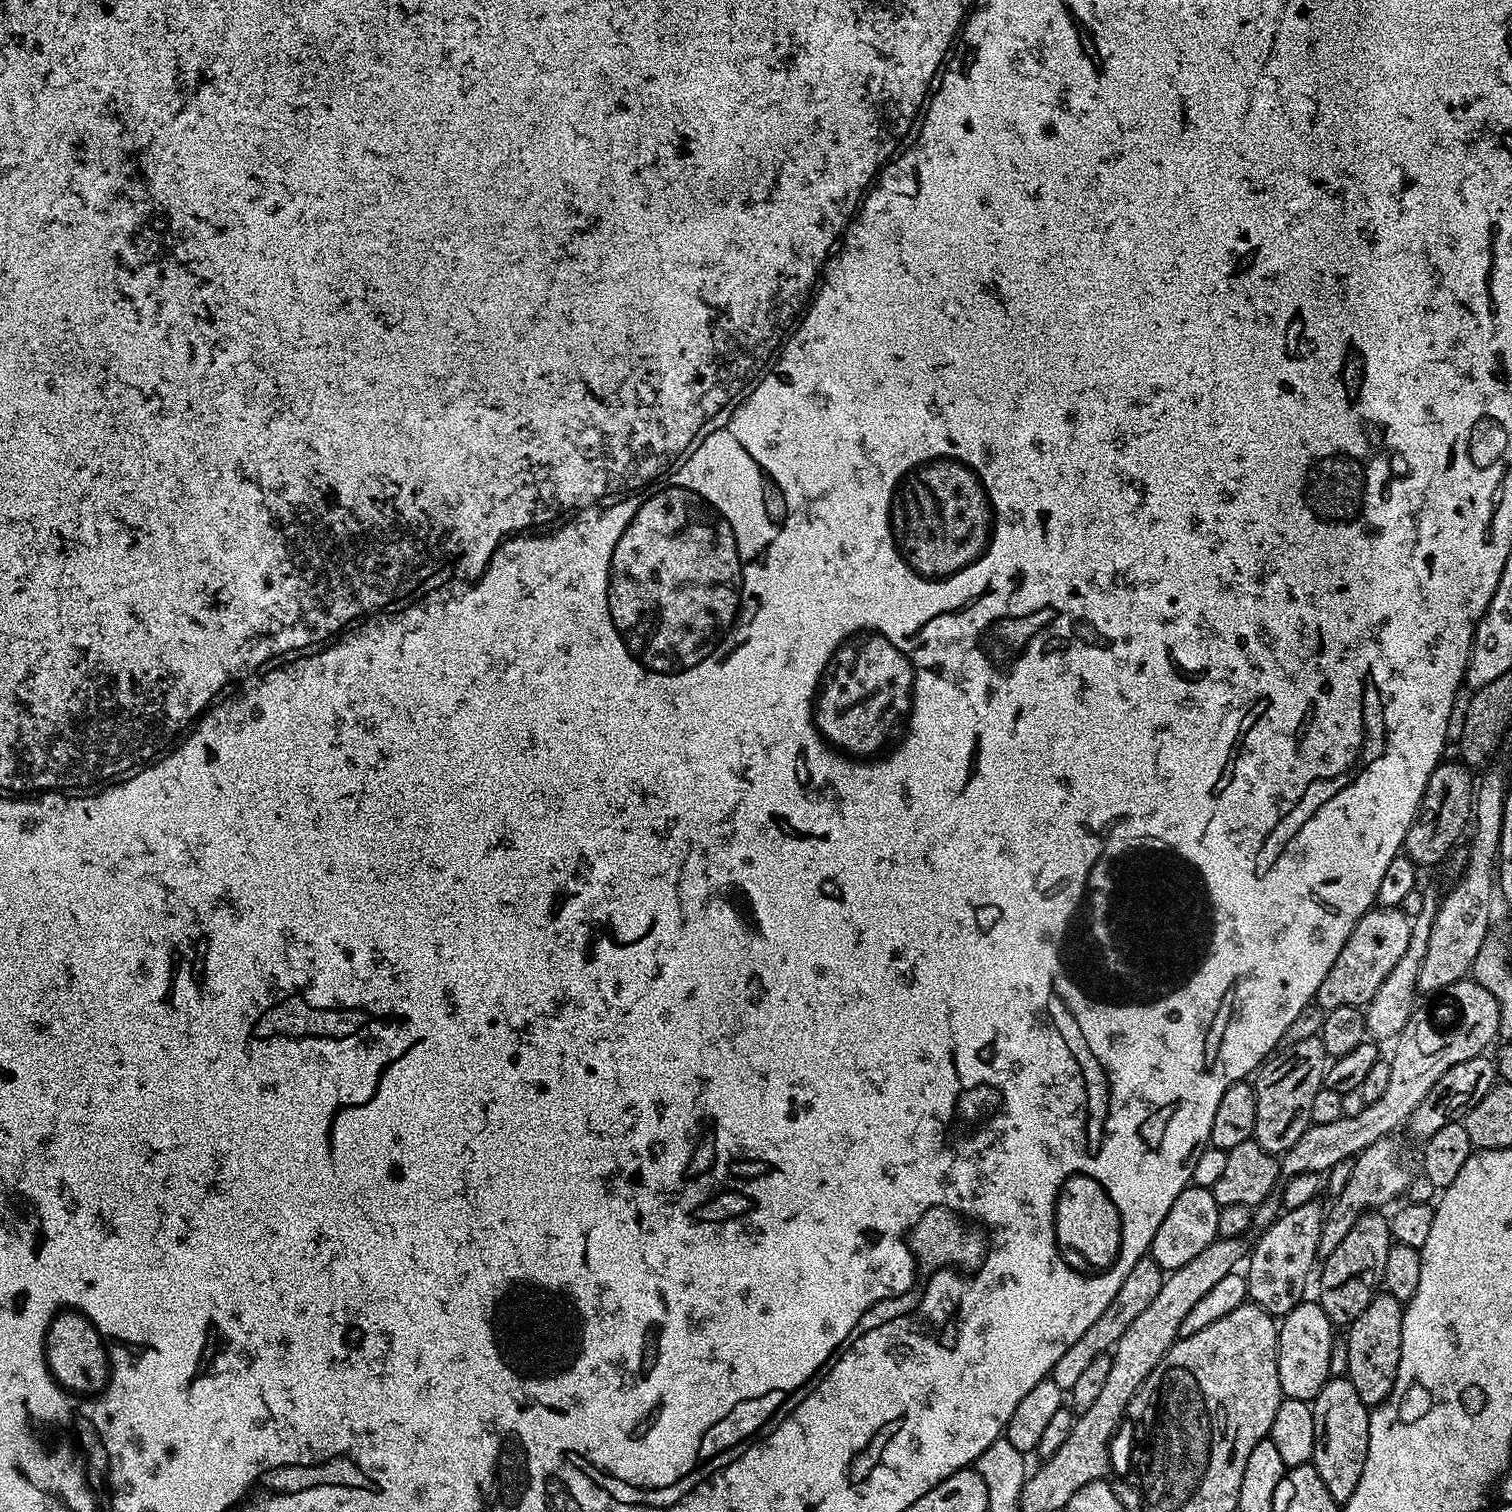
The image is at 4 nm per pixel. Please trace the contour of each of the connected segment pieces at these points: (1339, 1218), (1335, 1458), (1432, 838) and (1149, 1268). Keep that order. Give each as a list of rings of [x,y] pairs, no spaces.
[[[1385,1138],[1374,1142],[1355,1157],[1353,1170],[1346,1181],[1346,1186],[1341,1193],[1334,1196],[1333,1204],[1327,1205],[1320,1235],[1319,1255],[1321,1257],[1329,1256],[1331,1252],[1338,1250],[1338,1242],[1342,1242],[1346,1234],[1350,1234],[1350,1226],[1358,1222],[1363,1212],[1383,1209],[1385,1207],[1383,1204],[1396,1199],[1399,1201],[1407,1193],[1410,1171],[1408,1172],[1407,1166],[1404,1165],[1404,1160],[1400,1157],[1400,1148],[1394,1141],[1395,1139]]]
[[[1330,1378],[1322,1390],[1311,1401],[1314,1414],[1314,1454],[1310,1463],[1318,1470],[1318,1478],[1326,1482],[1330,1498],[1343,1506],[1358,1487],[1358,1478],[1362,1478],[1362,1466],[1366,1462],[1368,1449],[1369,1405],[1358,1398],[1358,1390],[1347,1378]]]
[[[1441,762],[1430,774],[1430,782],[1426,782],[1426,790],[1420,799],[1420,808],[1412,819],[1410,830],[1404,839],[1403,851],[1417,866],[1424,864],[1440,864],[1448,856],[1448,851],[1460,840],[1464,827],[1469,827],[1474,816],[1474,776],[1470,773],[1469,765],[1463,762]]]
[[[1146,1254],[1138,1262],[1134,1262],[1130,1274],[1126,1274],[1122,1286],[1116,1289],[1110,1306],[1106,1306],[1106,1310],[1102,1310],[1102,1314],[1098,1314],[1098,1322],[1094,1322],[1090,1326],[1090,1330],[1086,1330],[1086,1334],[1082,1334],[1082,1338],[1078,1338],[1078,1342],[1074,1342],[1074,1346],[1070,1346],[1070,1350],[1066,1350],[1066,1354],[1062,1354],[1062,1358],[1058,1358],[1058,1362],[1050,1373],[1051,1380],[1060,1388],[1071,1390],[1074,1382],[1078,1382],[1078,1378],[1085,1372],[1086,1366],[1090,1366],[1090,1362],[1094,1362],[1094,1358],[1115,1349],[1122,1334],[1126,1334],[1130,1322],[1134,1322],[1134,1318],[1138,1318],[1138,1314],[1142,1314],[1142,1310],[1146,1310],[1146,1306],[1150,1306],[1150,1302],[1156,1297],[1158,1290],[1162,1290],[1165,1275],[1164,1269],[1158,1266],[1158,1262],[1152,1260],[1151,1255]]]

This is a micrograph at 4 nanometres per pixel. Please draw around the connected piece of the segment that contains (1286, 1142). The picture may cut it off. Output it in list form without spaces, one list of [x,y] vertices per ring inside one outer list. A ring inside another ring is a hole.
[[[1311,1036],[1302,1042],[1294,1042],[1281,1047],[1255,1073],[1254,1087],[1258,1114],[1254,1139],[1262,1150],[1273,1154],[1283,1154],[1298,1142],[1305,1130],[1312,1124],[1310,1106],[1314,1106],[1314,1094],[1325,1087],[1326,1069],[1330,1058],[1322,1046],[1319,1036]]]

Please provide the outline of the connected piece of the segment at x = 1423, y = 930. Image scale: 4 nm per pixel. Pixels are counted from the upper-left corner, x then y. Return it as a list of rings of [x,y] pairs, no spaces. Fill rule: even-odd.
[[[1424,886],[1422,890],[1422,911],[1412,919],[1410,946],[1406,953],[1398,960],[1394,970],[1387,975],[1382,986],[1378,988],[1371,1002],[1365,1007],[1365,1020],[1369,1035],[1377,1041],[1395,1039],[1414,1011],[1414,996],[1418,994],[1417,976],[1421,972],[1422,958],[1429,950],[1430,933],[1433,929],[1434,918],[1437,917],[1437,910],[1440,908],[1442,892],[1432,886]],[[1380,1039],[1380,1040],[1379,1040]]]

